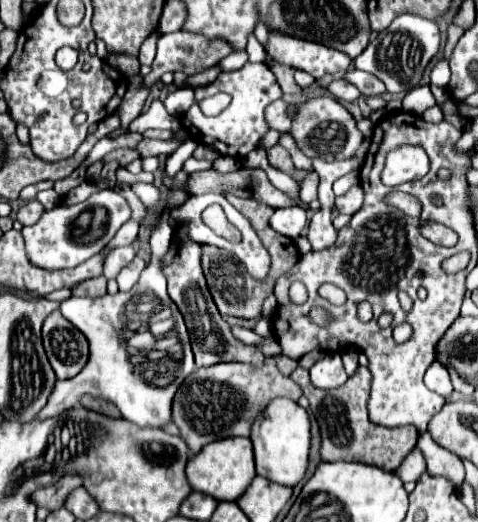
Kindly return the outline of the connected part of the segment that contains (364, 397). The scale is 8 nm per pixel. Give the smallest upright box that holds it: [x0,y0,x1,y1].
[290,367,418,471]

